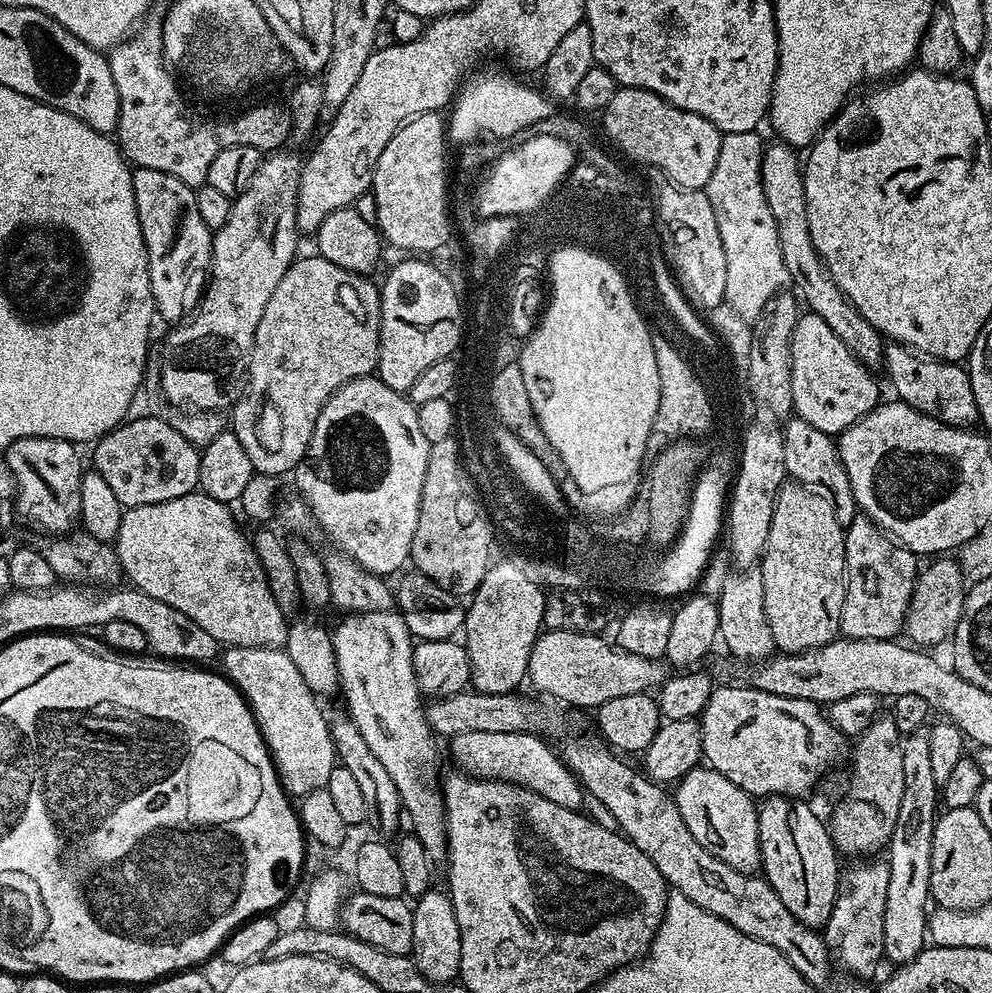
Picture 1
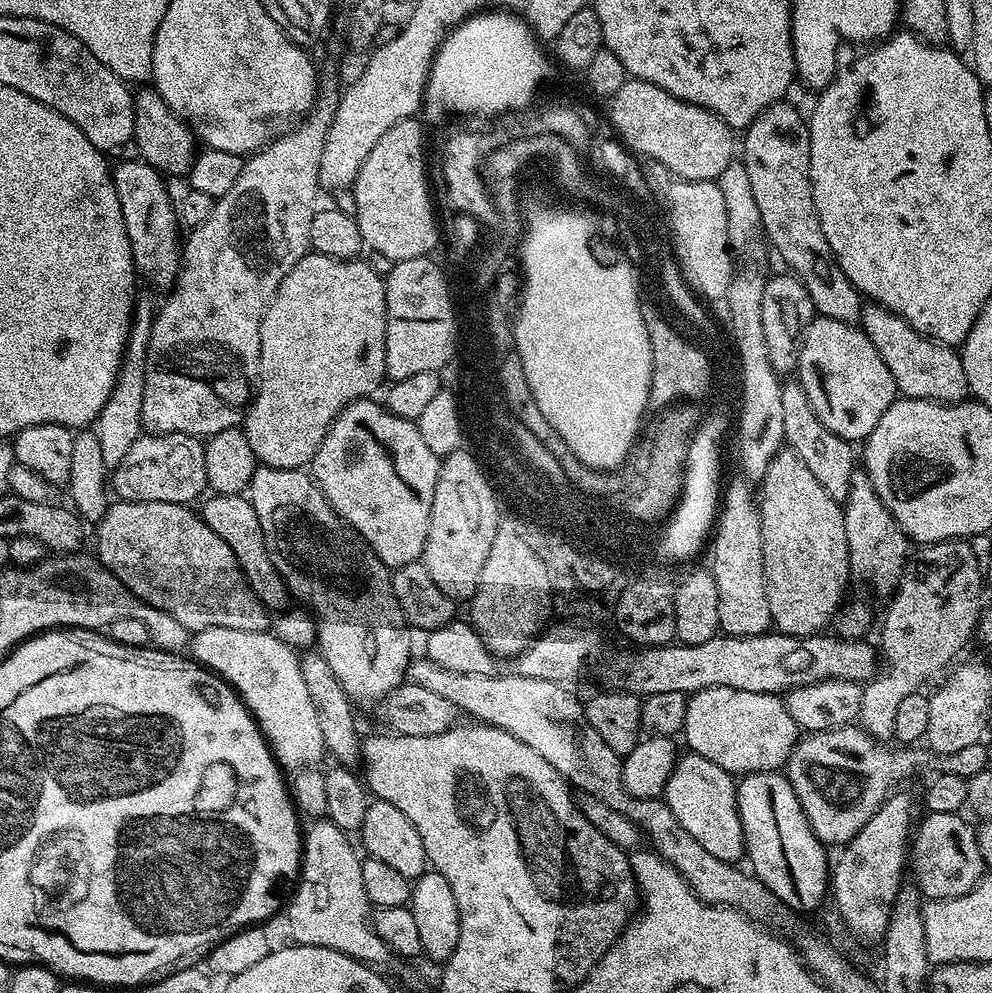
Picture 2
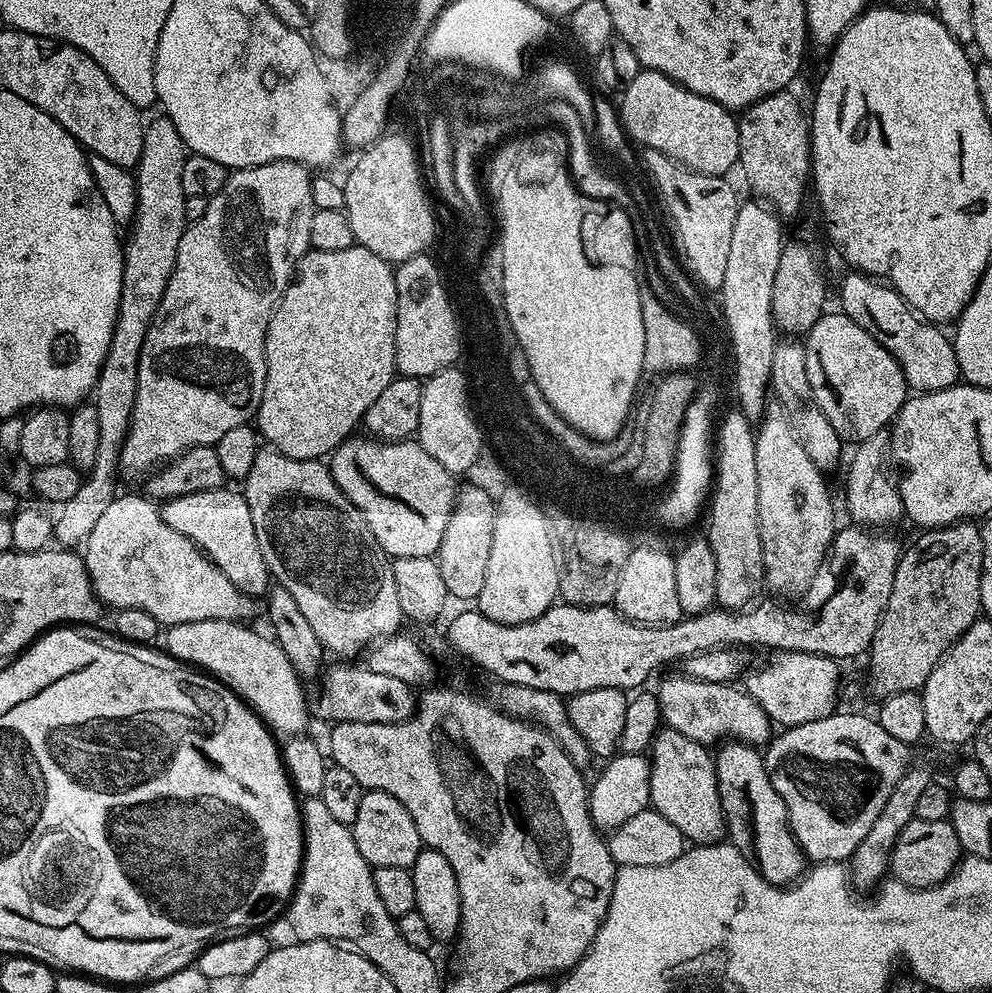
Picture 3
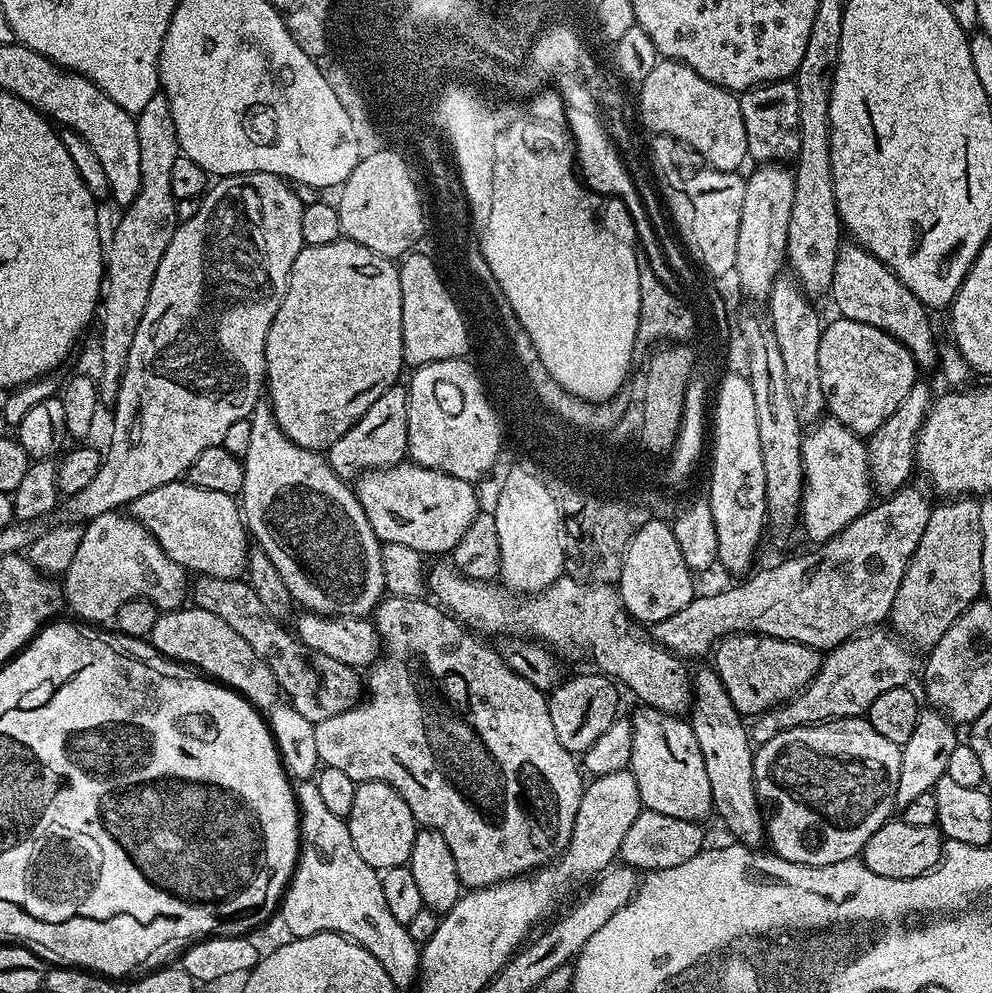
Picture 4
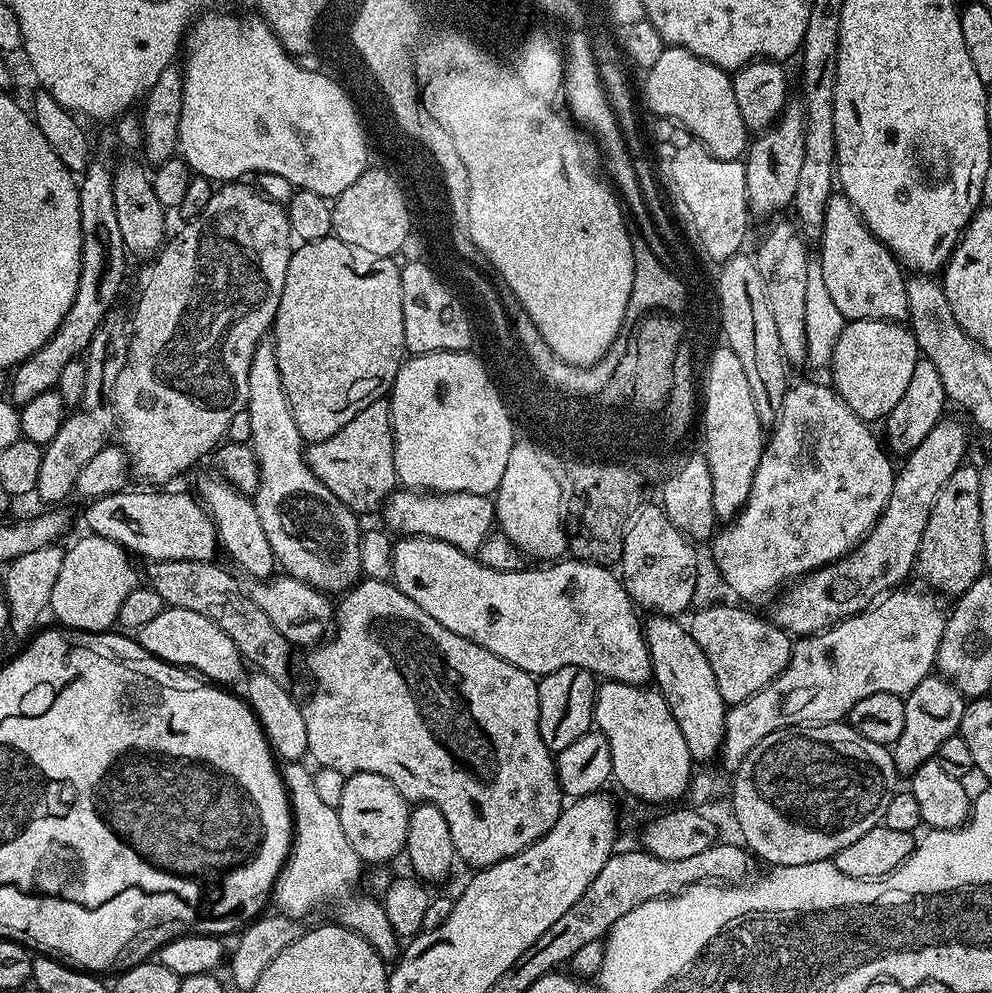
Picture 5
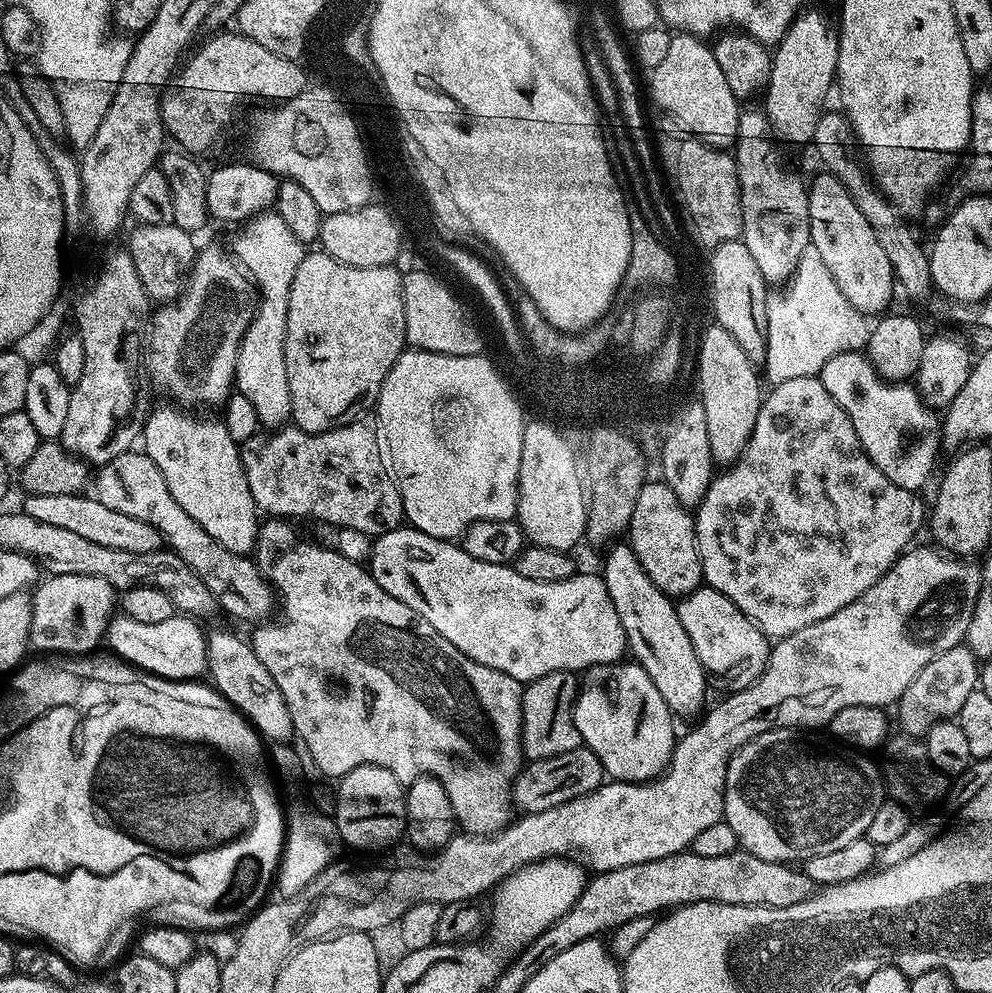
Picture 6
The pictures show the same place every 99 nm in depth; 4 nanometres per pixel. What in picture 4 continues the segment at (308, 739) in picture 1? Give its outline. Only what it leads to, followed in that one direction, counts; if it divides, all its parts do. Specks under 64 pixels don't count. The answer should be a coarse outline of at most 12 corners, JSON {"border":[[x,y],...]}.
{"border":[[210,610],[161,611],[150,643],[240,693],[281,699],[270,666]]}

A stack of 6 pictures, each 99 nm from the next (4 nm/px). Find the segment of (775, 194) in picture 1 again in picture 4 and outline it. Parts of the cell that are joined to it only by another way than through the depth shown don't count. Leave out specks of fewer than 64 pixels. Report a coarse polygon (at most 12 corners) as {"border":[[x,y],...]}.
{"border":[[795,79],[739,93],[757,165],[795,161]]}

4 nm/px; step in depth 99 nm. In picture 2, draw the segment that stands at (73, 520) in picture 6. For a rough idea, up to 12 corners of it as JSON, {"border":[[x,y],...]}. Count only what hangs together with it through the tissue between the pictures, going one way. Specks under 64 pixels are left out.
{"border":[[212,494],[202,507],[234,550],[252,593],[287,609],[288,583],[270,562],[251,500]]}

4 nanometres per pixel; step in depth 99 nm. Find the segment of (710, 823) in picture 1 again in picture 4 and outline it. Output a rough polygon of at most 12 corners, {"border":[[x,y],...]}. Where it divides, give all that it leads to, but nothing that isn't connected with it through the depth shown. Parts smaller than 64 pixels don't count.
{"border":[[640,706],[628,768],[641,805],[704,822],[714,812],[691,723]]}

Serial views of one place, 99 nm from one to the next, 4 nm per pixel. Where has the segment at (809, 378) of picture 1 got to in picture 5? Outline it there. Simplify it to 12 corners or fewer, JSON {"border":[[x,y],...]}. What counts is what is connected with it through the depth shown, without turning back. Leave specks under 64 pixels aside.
{"border":[[853,320],[831,387],[865,422],[898,406],[922,359],[912,329]]}

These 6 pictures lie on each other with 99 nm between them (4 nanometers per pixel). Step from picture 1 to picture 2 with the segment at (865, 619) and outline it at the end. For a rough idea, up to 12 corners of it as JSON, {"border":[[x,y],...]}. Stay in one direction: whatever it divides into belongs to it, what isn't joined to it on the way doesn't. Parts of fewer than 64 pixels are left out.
{"border":[[863,470],[843,505],[848,570],[891,597],[910,541]]}

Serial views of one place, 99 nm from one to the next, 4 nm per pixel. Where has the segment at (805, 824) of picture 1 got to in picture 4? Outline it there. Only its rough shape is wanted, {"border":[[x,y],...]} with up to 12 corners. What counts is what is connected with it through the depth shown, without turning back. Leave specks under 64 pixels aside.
{"border":[[715,667],[690,683],[690,723],[715,815],[759,849],[754,745]]}

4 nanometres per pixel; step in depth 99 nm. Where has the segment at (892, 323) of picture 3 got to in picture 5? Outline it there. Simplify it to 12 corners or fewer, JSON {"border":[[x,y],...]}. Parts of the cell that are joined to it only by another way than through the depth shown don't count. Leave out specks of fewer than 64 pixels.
{"border":[[842,194],[818,241],[845,321],[909,319],[906,272]]}

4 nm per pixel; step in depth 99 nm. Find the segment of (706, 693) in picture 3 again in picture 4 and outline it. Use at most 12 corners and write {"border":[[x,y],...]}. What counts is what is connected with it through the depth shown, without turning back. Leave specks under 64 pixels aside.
{"border":[[445,562],[426,588],[477,633],[589,652],[641,705],[689,711],[685,661],[615,583],[565,574],[513,598]]}

